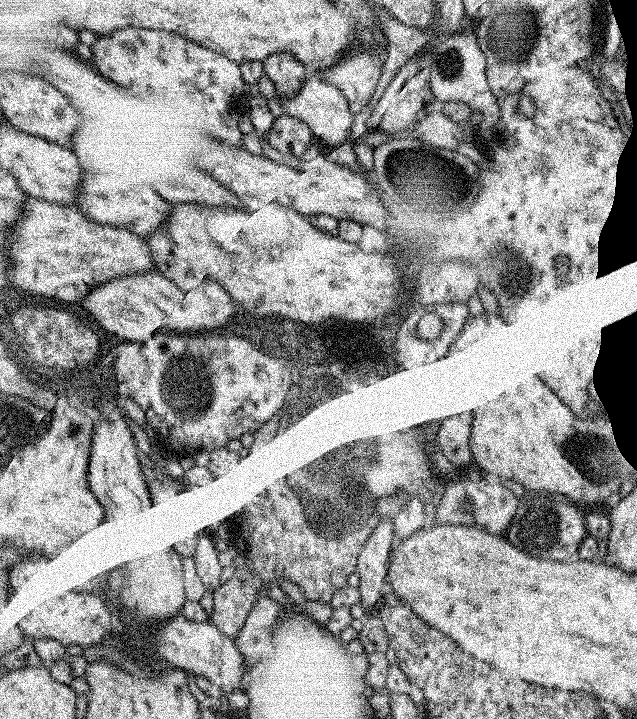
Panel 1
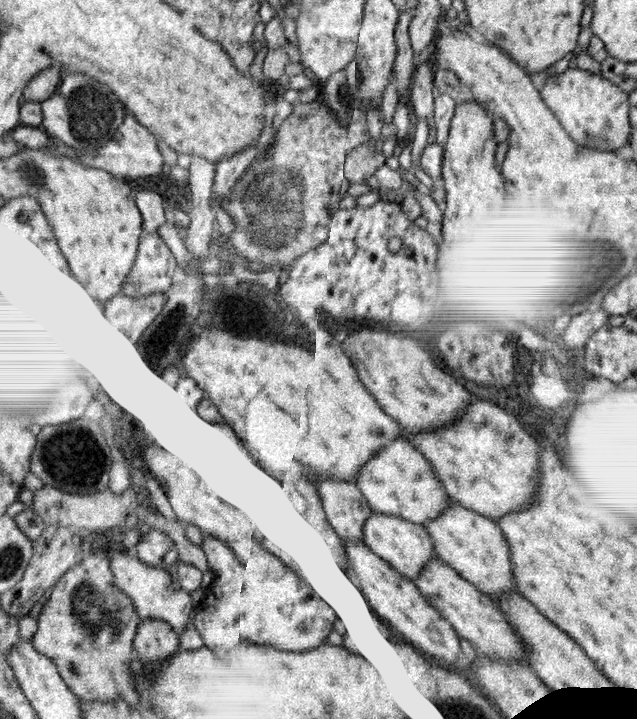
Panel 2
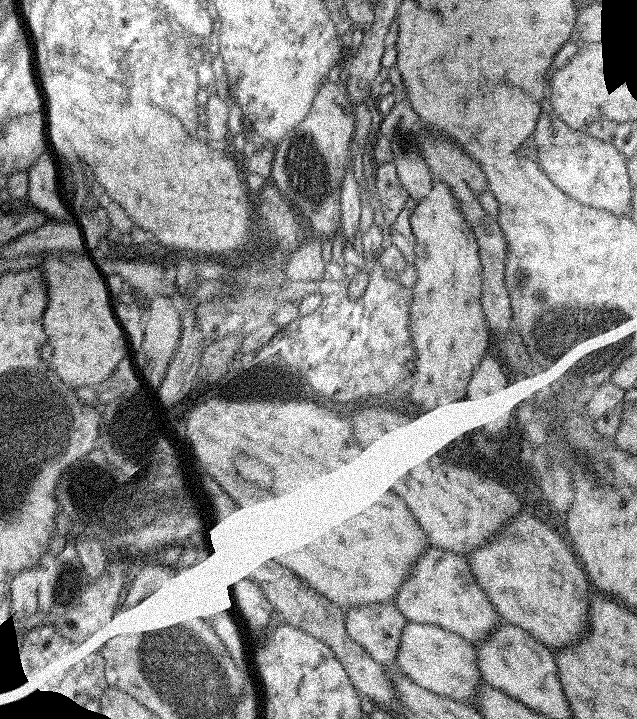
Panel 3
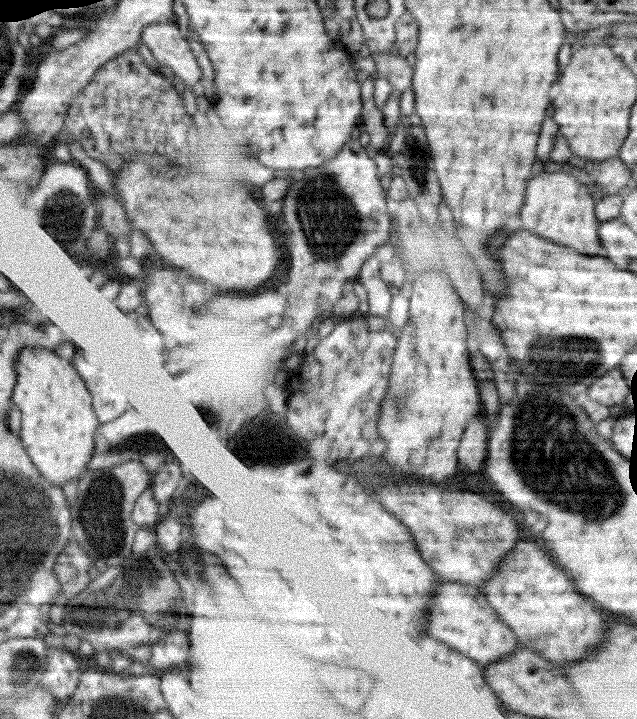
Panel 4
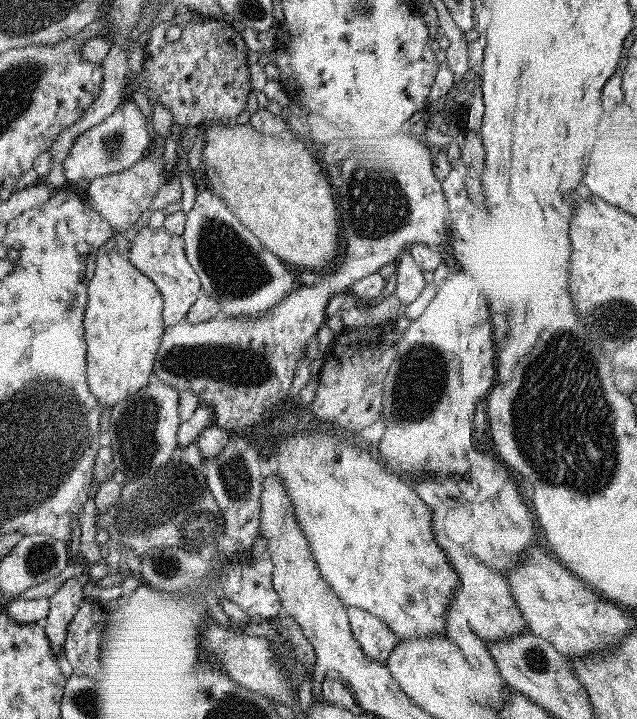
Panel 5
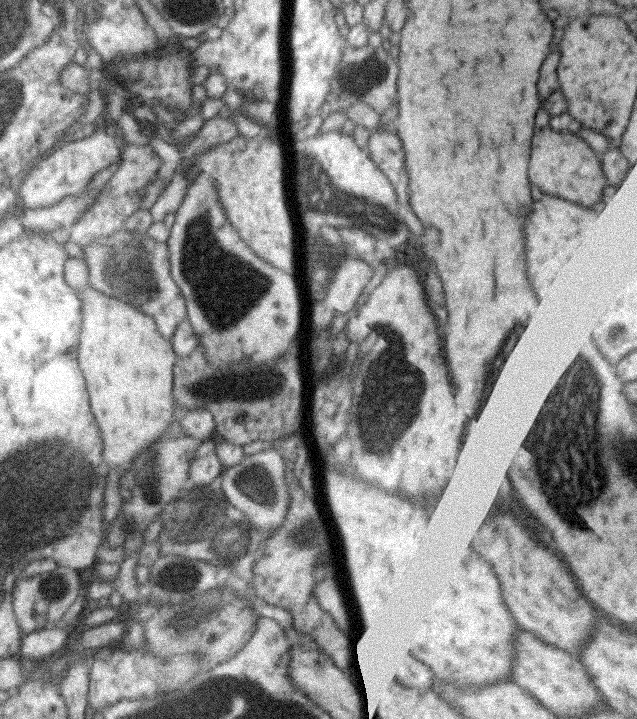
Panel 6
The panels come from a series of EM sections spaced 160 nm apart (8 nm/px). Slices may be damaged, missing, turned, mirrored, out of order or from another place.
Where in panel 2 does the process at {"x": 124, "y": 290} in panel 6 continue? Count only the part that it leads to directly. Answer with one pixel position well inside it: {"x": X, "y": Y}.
{"x": 154, "y": 268}

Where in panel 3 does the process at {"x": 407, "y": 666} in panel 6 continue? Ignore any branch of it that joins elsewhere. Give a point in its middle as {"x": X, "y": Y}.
{"x": 378, "y": 629}

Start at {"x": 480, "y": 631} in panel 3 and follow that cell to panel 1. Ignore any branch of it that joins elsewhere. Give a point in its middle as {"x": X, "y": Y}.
{"x": 126, "y": 201}

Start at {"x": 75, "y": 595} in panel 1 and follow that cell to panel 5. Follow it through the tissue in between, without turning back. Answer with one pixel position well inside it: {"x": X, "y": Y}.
{"x": 620, "y": 173}

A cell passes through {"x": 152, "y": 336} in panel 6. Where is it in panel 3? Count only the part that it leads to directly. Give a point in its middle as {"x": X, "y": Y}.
{"x": 87, "y": 319}

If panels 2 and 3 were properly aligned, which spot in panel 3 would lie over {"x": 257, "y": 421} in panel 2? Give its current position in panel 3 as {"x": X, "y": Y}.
{"x": 236, "y": 465}

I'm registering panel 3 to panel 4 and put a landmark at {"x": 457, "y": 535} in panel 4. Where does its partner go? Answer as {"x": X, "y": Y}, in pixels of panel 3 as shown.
{"x": 472, "y": 519}

